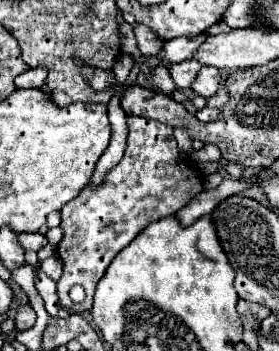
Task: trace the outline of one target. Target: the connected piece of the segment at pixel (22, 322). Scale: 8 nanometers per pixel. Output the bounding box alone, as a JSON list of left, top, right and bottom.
[16,305,36,331]

